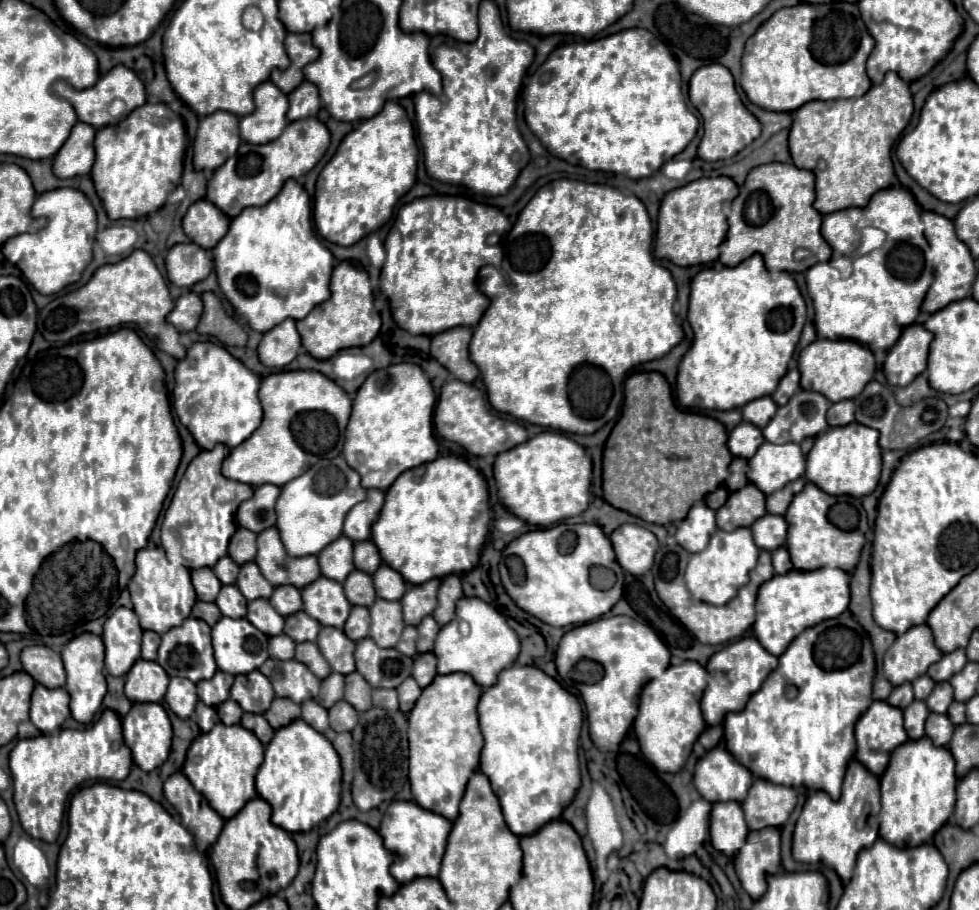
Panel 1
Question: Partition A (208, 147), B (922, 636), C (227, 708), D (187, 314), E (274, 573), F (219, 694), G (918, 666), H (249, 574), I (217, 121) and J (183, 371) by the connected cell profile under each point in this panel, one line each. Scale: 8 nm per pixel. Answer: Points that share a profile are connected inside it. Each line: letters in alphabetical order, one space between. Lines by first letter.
A I
B G
C
D
E
F
H
J

